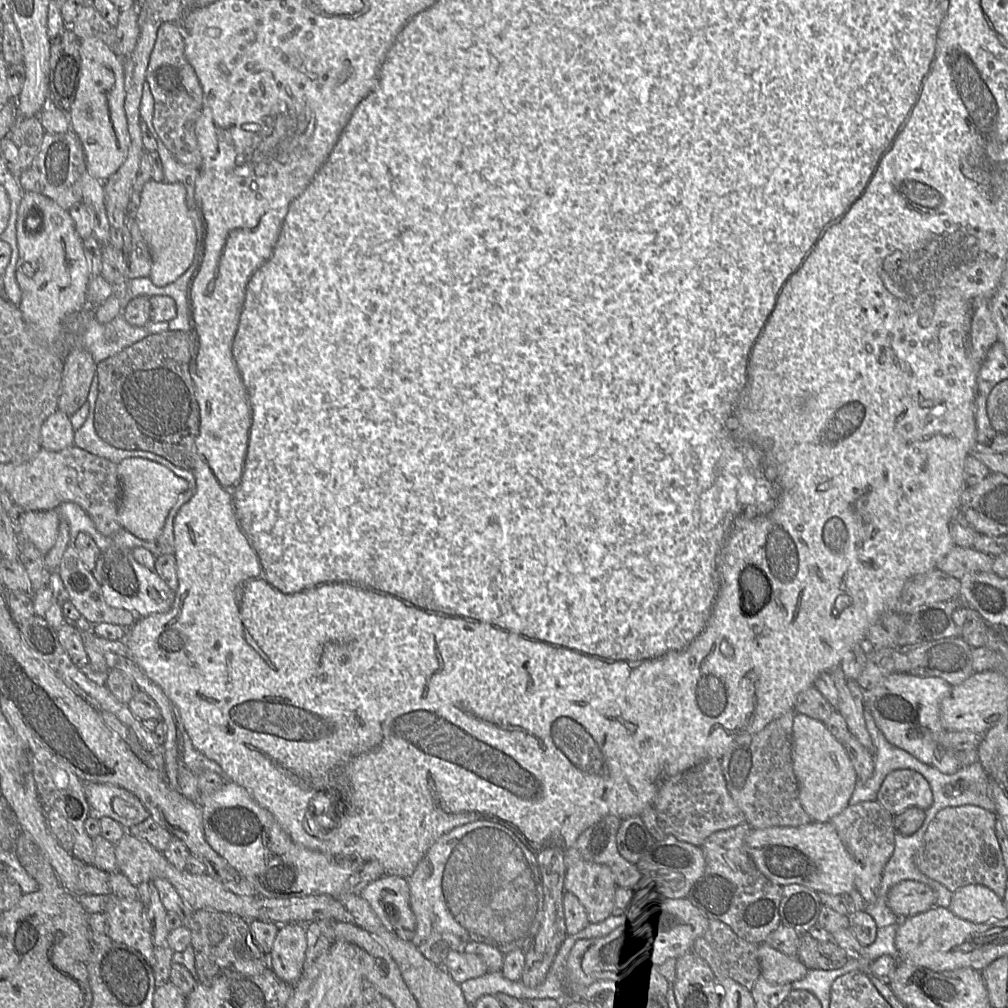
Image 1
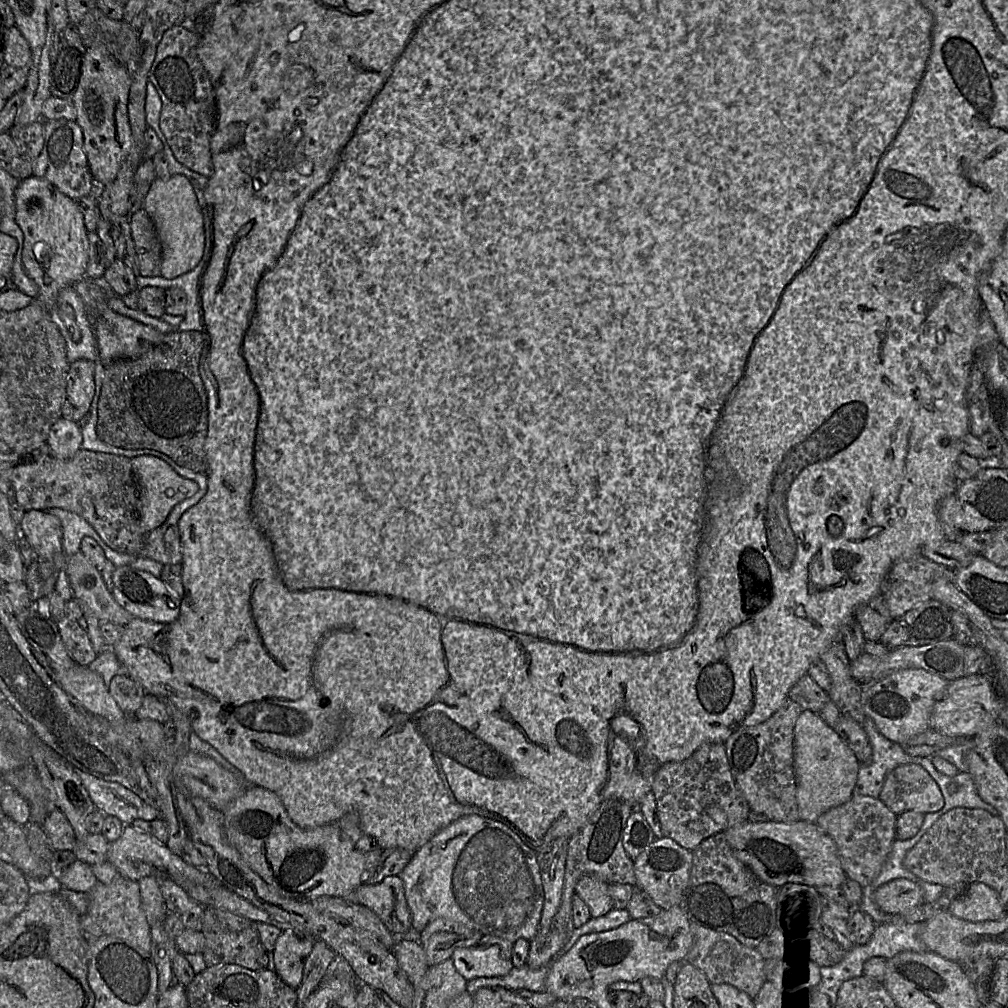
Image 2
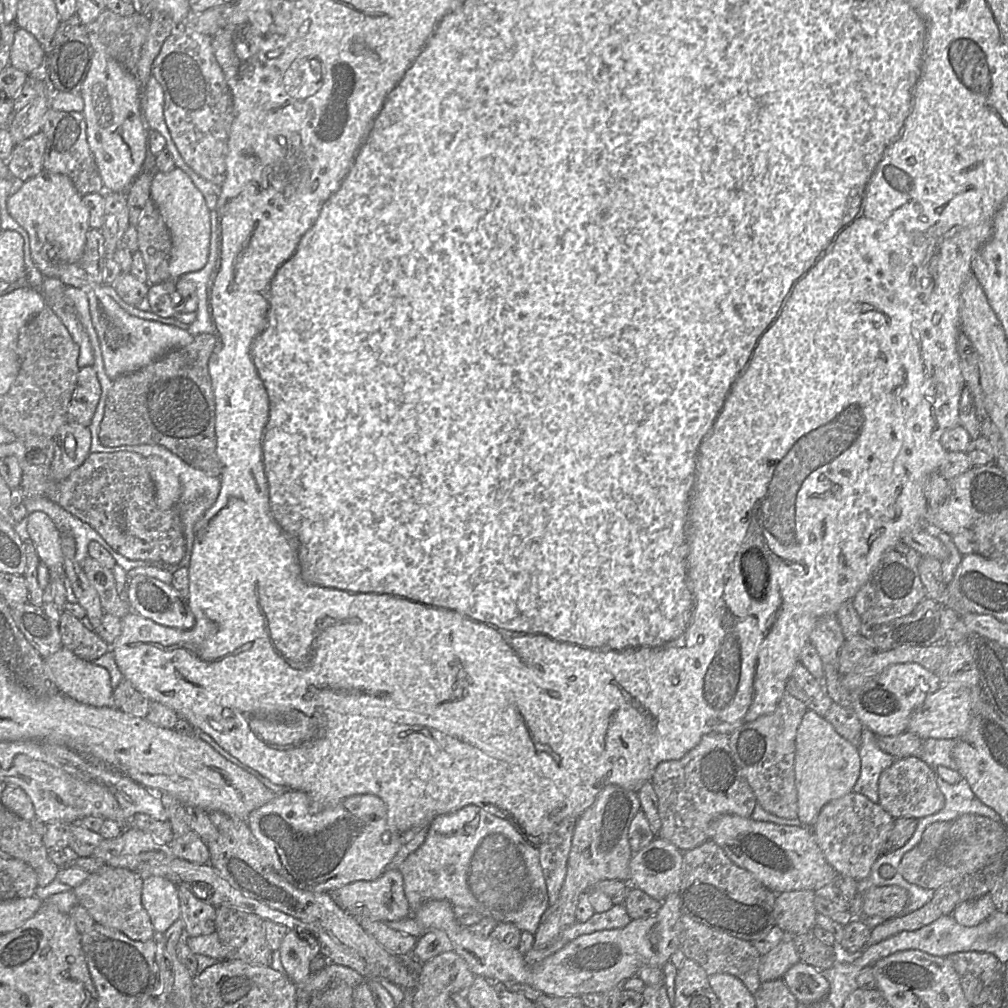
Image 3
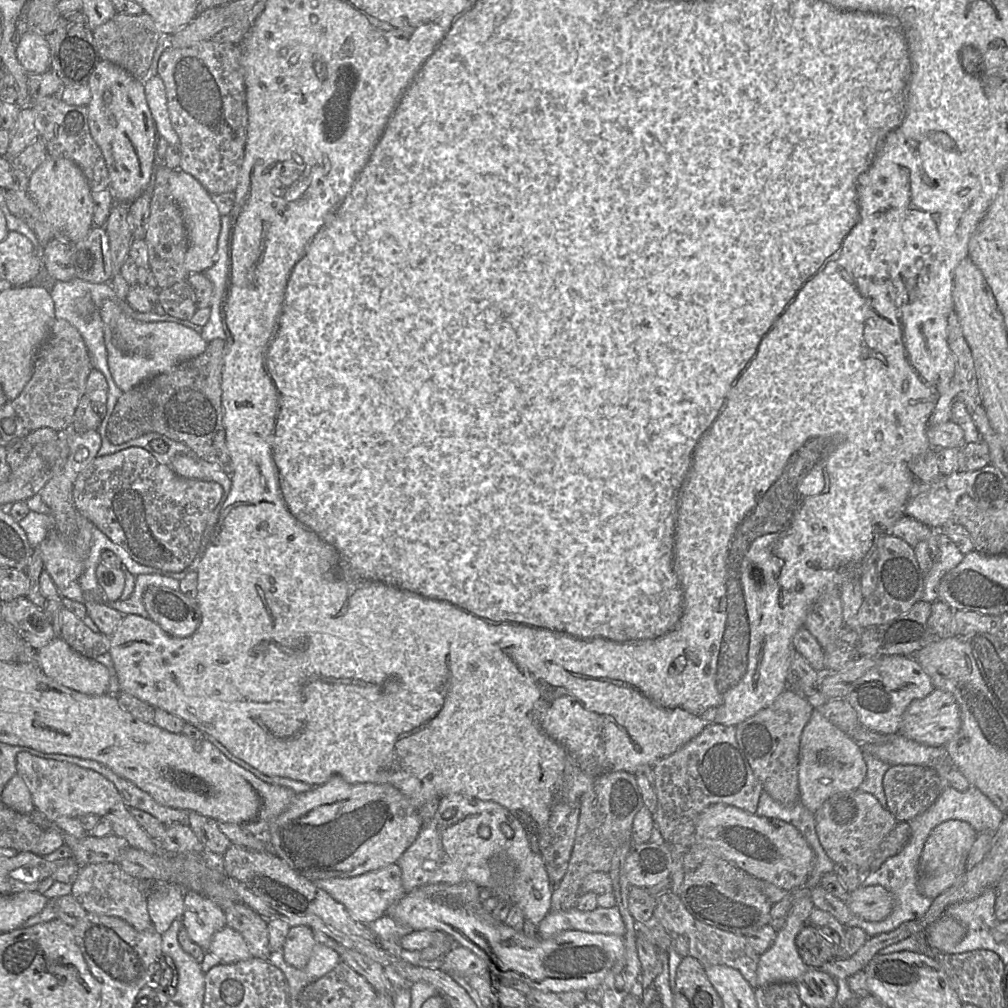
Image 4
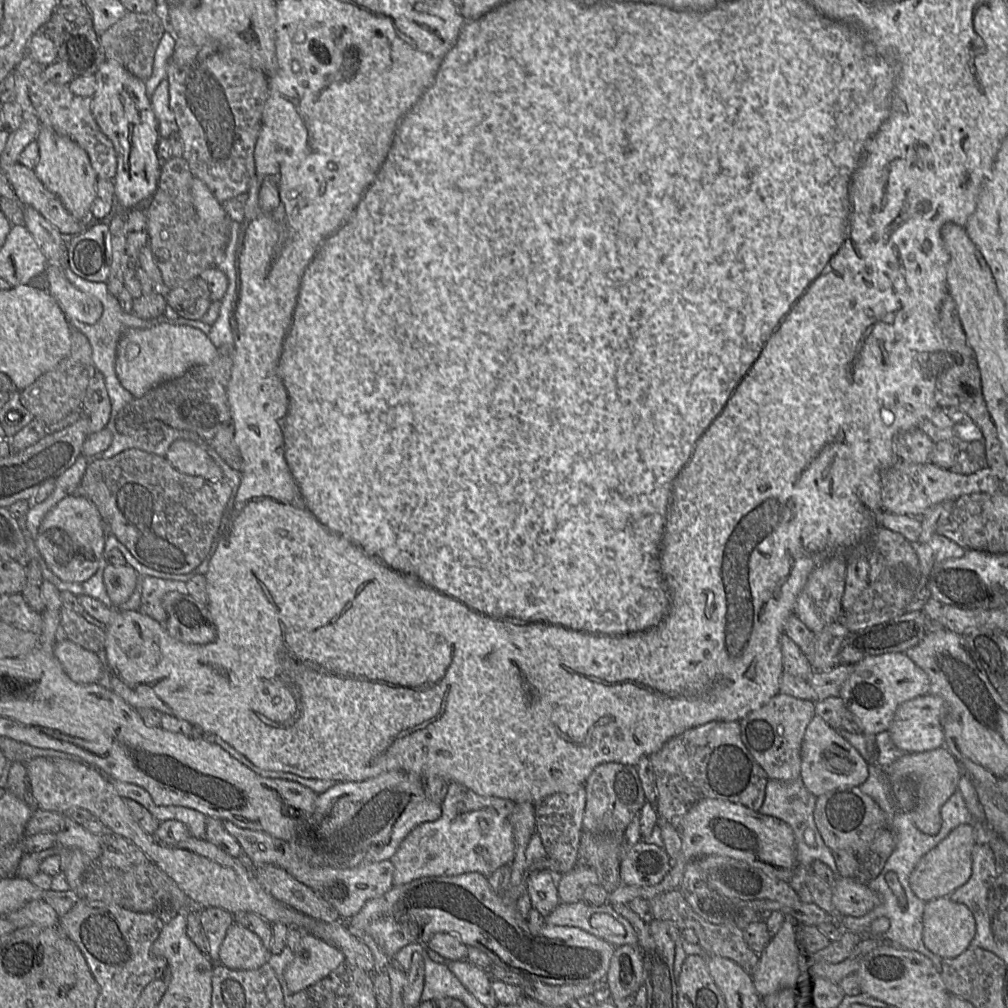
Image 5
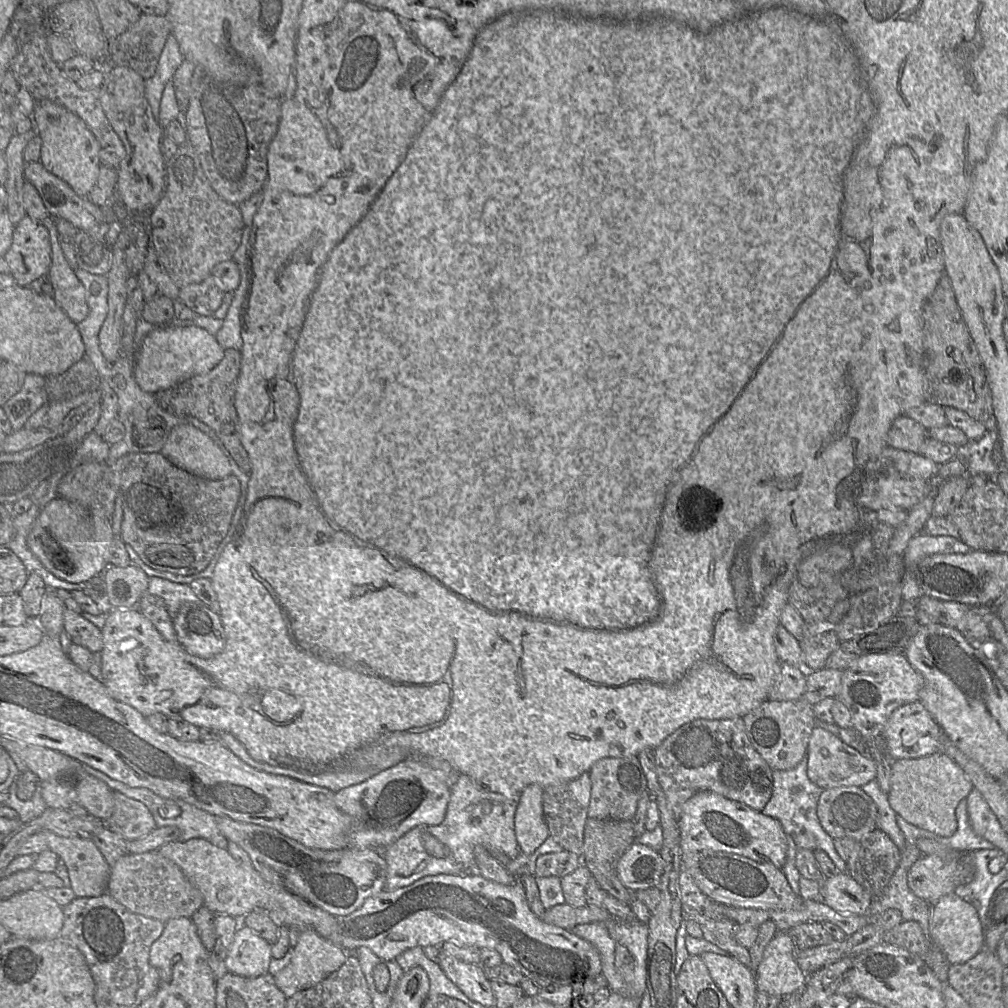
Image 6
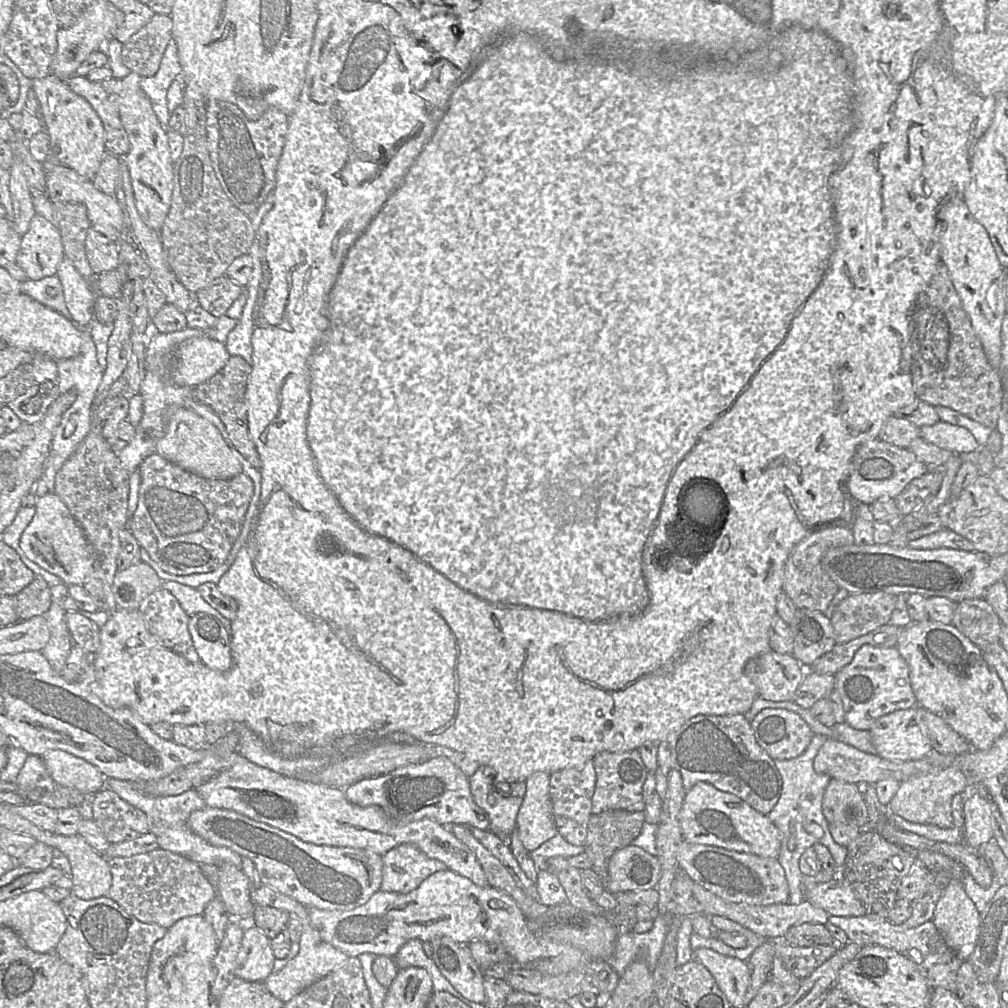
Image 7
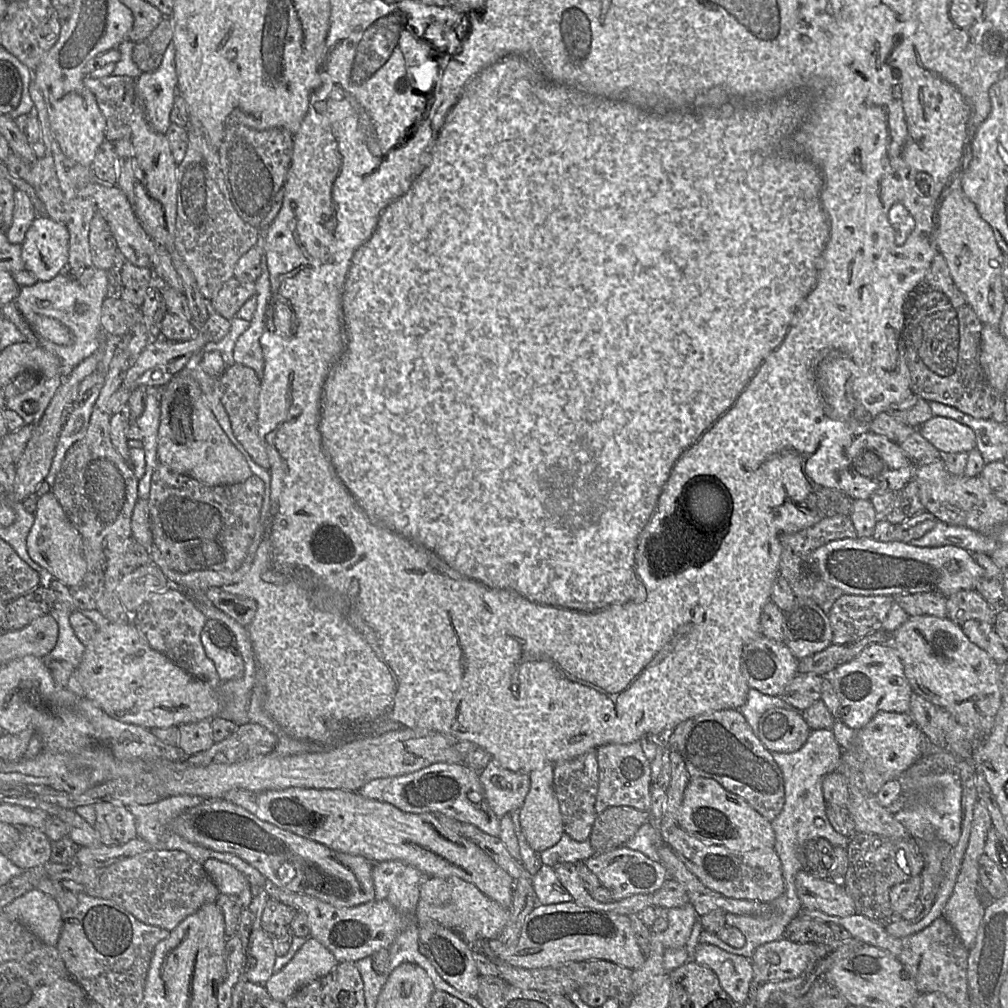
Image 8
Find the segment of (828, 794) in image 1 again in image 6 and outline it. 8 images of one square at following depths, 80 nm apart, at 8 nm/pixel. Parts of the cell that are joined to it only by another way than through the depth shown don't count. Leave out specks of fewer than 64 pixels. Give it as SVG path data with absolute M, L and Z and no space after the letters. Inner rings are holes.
M818 726L812 730L806 755L808 758L807 775L823 790L846 786L862 787L877 776L876 763L872 758L864 756L831 732Z

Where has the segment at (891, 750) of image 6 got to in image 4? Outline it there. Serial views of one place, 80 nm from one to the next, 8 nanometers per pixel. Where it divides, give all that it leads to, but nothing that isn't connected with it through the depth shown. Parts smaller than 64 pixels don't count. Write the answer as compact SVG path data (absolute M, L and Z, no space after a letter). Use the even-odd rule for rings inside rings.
M935 689L925 698L914 700L908 705L902 715L898 734L924 745L945 746L958 733L960 725L960 709L954 696Z

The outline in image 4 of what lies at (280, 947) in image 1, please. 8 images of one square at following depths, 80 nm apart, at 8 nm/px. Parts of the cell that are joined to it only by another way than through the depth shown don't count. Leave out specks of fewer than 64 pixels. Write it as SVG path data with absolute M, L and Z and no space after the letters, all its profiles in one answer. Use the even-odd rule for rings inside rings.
M291 927L282 948L285 961L297 969L304 969L316 943L307 927Z

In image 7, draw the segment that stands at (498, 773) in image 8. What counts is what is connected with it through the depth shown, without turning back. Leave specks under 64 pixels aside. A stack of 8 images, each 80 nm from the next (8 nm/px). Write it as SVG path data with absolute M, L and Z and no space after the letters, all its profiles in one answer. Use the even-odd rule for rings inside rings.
M489 766L480 768L469 777L473 799L489 818L489 831L510 846L516 817L526 793L526 781L498 784L496 772Z

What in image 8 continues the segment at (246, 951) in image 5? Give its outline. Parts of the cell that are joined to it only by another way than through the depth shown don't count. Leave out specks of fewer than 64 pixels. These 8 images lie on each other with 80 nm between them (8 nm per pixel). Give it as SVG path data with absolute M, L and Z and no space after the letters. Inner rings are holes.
M261 928L251 934L248 956L250 957L250 968L245 969L244 978L252 983L265 986L274 973L277 955L272 937Z

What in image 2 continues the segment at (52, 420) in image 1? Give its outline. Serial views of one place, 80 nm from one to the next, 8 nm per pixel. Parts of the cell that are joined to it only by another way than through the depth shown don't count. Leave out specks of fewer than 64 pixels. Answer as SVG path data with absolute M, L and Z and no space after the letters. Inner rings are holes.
M61 417L51 427L46 443L55 457L68 460L82 449L82 441L82 428L78 422Z

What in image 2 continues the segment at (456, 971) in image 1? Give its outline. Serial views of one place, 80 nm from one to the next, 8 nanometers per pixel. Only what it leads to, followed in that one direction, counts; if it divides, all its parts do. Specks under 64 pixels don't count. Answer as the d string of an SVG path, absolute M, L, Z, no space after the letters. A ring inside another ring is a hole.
M497 945L459 947L451 959L456 970L467 981L479 977L498 977L508 974L513 968L511 959L504 959Z

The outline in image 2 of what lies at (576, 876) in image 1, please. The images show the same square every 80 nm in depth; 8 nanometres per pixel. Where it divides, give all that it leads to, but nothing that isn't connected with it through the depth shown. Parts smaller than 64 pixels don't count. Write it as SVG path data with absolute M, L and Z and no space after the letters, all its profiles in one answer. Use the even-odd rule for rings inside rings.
M584 875L575 886L575 894L587 904L593 918L605 915L613 908L608 885L595 876Z

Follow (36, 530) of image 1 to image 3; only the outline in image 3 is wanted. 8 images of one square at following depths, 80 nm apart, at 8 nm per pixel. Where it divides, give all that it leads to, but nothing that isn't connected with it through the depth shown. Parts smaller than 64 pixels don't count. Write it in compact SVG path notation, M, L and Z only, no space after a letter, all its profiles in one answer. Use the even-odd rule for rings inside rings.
M31 512L26 519L29 538L36 548L40 561L50 572L50 582L43 590L43 601L45 604L53 603L52 581L65 577L60 532L53 520L44 512Z

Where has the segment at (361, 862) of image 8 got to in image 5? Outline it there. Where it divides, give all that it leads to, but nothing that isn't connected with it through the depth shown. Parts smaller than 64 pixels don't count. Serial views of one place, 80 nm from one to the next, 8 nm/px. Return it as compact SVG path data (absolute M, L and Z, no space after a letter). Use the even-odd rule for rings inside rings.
M230 821L222 823L225 830L238 841L244 855L254 867L270 864L284 869L296 880L320 894L337 911L340 919L349 920L368 900L382 896L393 887L394 866L389 860L344 869L312 864L298 855L296 840L285 841L262 831L239 827Z

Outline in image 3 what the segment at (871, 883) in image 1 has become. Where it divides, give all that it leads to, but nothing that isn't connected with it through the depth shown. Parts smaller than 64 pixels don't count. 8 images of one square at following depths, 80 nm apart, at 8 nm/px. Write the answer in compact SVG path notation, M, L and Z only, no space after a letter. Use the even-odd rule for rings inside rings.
M851 791L828 802L817 816L812 830L827 862L837 874L852 877L859 882L870 874L872 866L882 854L894 820L879 803Z

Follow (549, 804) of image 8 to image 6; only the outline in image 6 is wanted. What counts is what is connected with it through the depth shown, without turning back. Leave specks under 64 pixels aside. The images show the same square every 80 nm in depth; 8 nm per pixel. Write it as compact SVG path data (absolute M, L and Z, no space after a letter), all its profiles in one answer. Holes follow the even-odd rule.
M538 784L524 788L514 816L514 830L519 853L532 854L548 837L543 812L544 789Z

